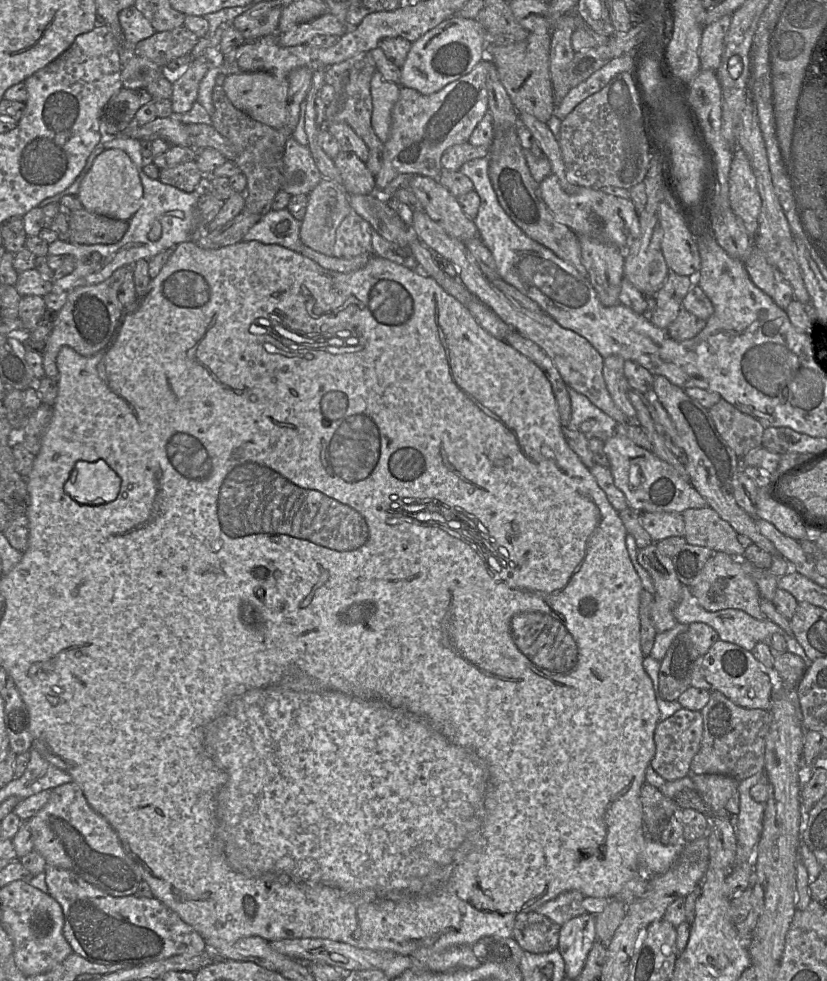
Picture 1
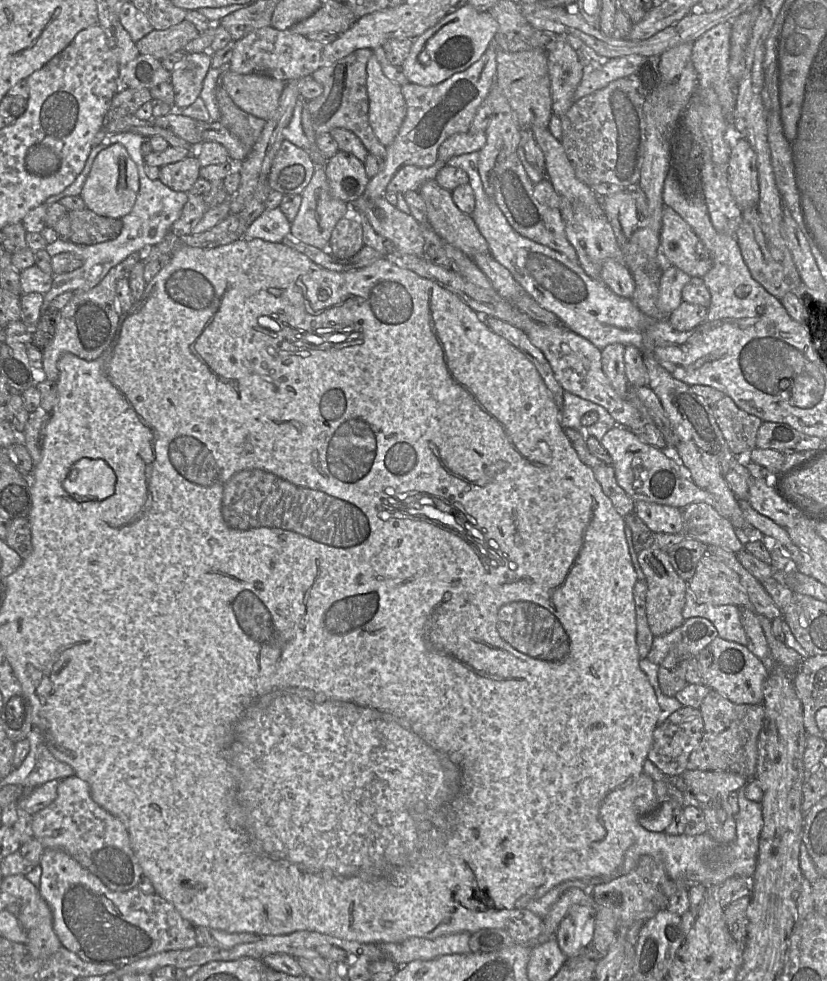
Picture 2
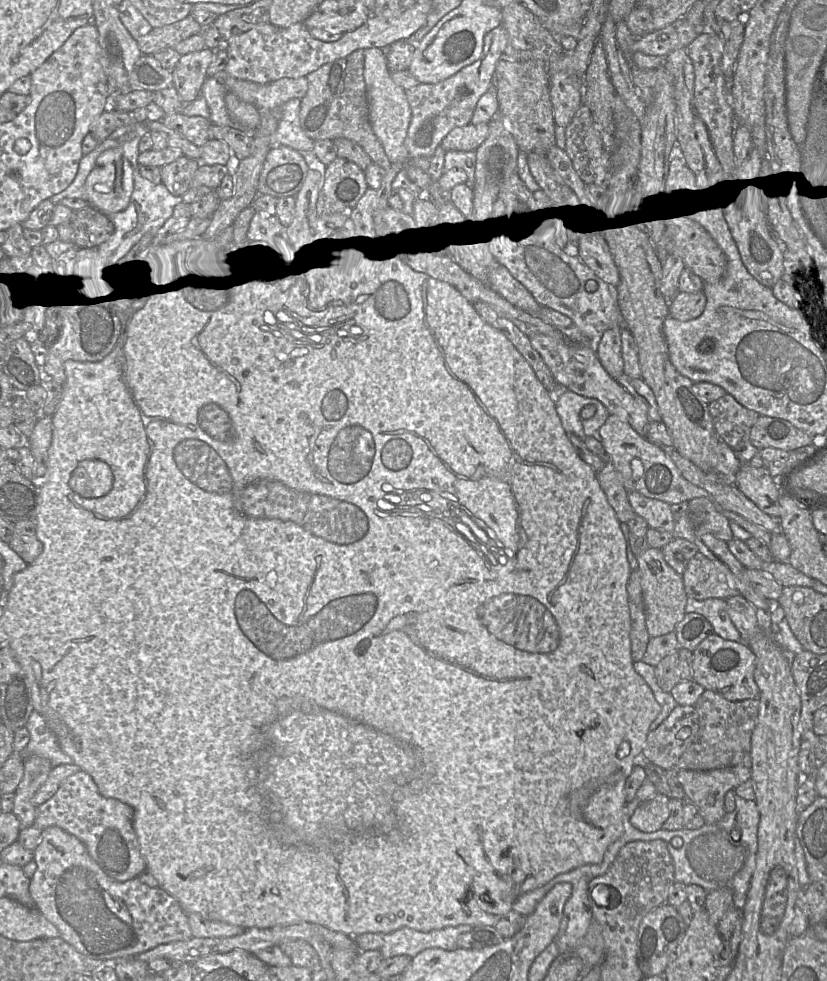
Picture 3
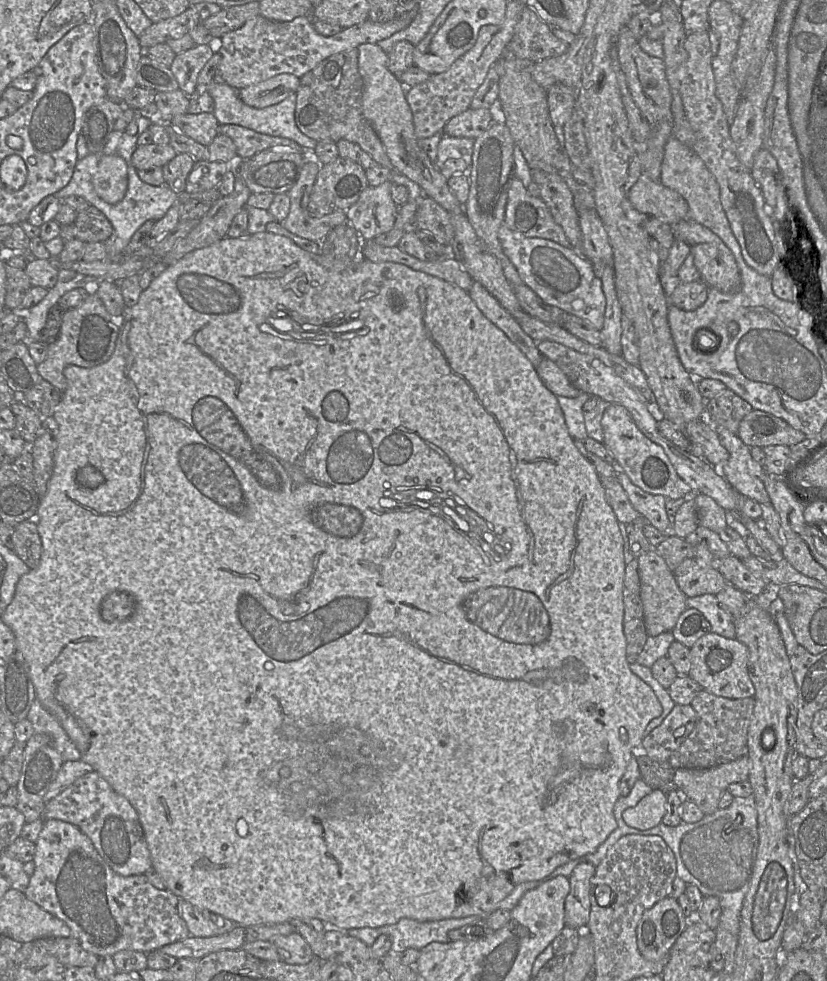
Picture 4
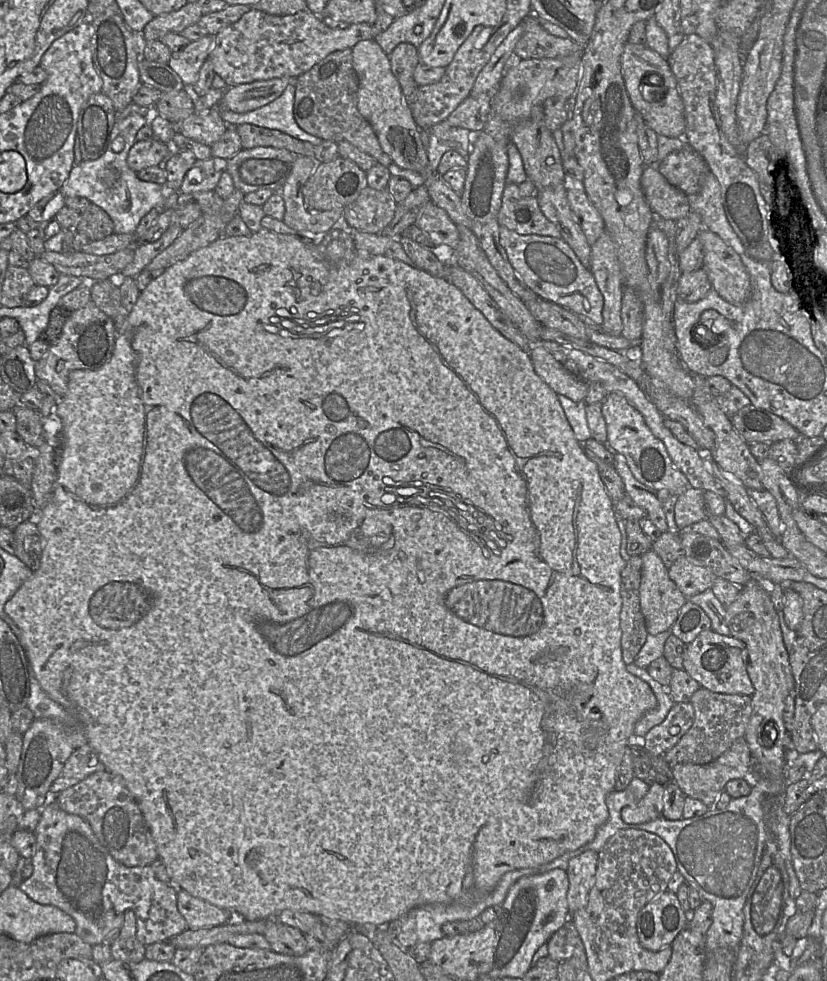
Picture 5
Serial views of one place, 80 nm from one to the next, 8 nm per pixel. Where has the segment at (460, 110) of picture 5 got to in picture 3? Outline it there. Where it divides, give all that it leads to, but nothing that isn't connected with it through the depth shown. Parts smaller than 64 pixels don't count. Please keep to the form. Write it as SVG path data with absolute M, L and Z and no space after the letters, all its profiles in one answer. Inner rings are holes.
M488 123L472 124L456 127L446 135L441 147L446 151L476 151L484 142L489 130Z

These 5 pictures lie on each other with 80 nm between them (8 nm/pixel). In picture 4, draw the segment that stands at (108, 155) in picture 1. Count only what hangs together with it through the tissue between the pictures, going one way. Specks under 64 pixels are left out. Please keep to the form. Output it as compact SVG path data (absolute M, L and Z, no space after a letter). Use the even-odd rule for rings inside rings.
M116 155L104 157L93 175L93 186L97 195L105 202L120 202L128 188L126 162Z

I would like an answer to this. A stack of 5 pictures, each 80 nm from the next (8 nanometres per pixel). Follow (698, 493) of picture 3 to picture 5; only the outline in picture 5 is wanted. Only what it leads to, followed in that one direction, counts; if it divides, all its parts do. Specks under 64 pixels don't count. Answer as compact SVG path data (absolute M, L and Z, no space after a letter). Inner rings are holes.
M608 393L602 401L601 412L607 431L605 445L613 452L623 455L633 476L640 483L673 495L680 495L691 487L685 475L672 463L664 443L653 435L640 412L623 396Z

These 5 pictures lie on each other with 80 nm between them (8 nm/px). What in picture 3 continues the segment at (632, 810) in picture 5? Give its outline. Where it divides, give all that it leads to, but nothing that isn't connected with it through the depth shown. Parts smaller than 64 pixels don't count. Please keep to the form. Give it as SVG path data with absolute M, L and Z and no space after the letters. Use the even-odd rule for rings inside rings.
M657 793L653 798L640 804L633 812L630 822L642 832L655 832L662 829L670 814L670 798Z

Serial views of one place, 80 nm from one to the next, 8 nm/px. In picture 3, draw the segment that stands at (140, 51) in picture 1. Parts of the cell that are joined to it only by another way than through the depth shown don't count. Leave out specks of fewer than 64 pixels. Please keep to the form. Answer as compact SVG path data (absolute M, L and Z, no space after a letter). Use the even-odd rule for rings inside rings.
M189 15L178 22L153 28L137 40L138 47L143 55L154 55L164 49L174 48L178 43L193 35L198 35L202 29Z

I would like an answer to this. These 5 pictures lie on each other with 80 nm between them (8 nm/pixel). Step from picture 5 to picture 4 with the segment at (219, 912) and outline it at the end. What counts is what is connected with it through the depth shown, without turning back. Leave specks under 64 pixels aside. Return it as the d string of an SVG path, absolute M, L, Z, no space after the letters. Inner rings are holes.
M179 899L178 912L186 922L190 935L194 937L216 936L227 933L238 926L232 920L200 909L183 899Z

